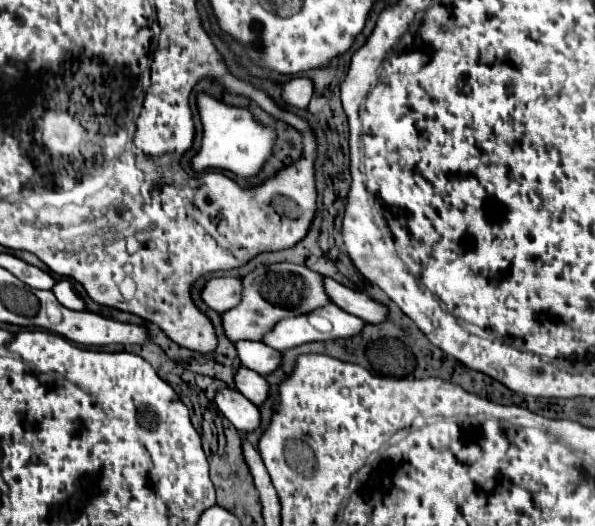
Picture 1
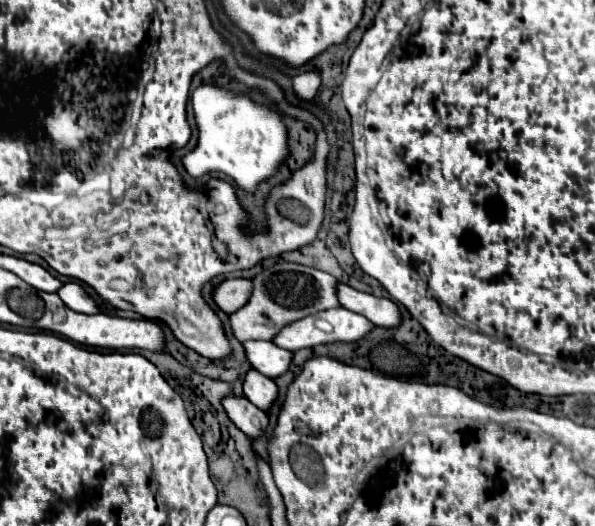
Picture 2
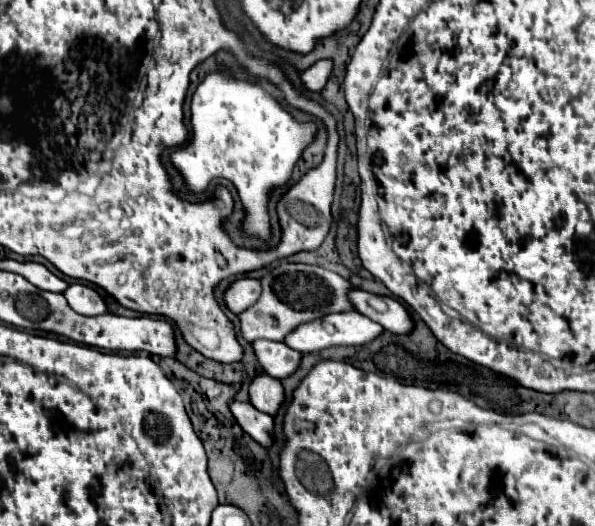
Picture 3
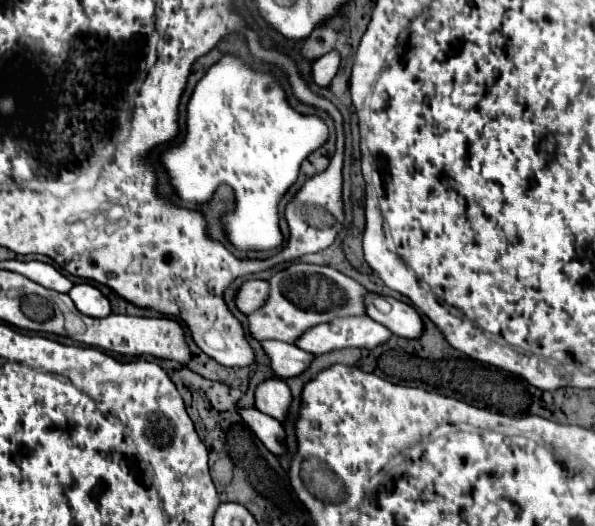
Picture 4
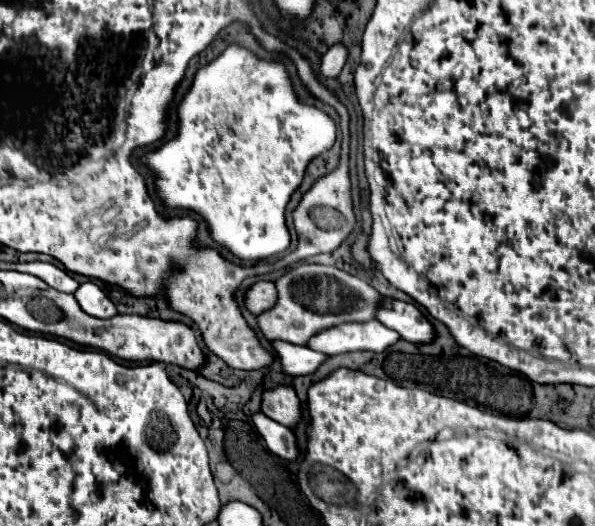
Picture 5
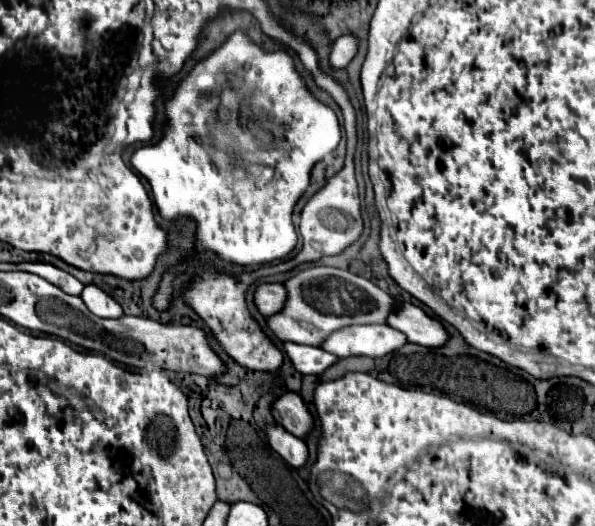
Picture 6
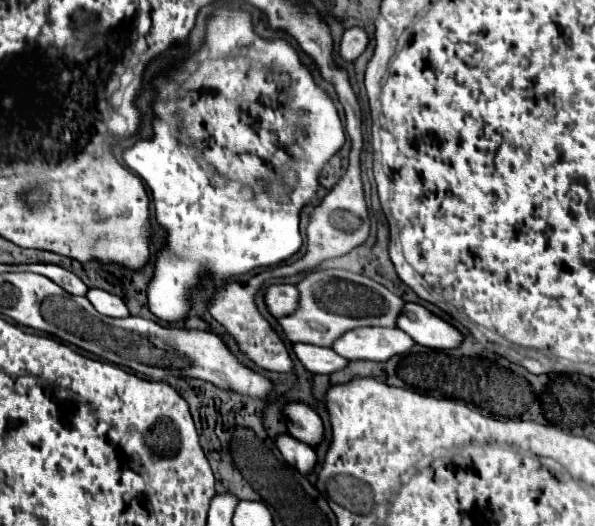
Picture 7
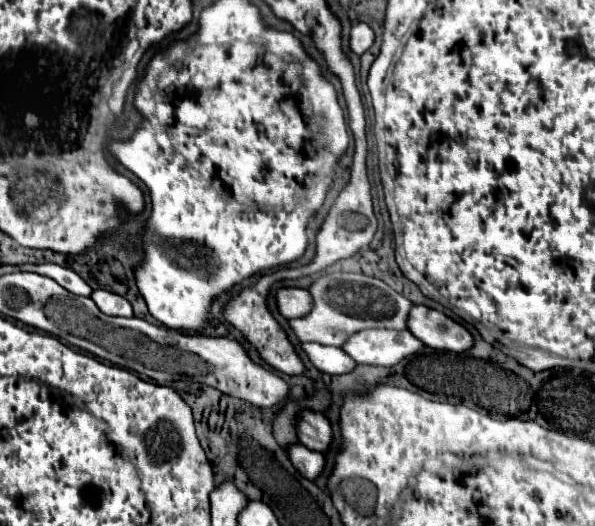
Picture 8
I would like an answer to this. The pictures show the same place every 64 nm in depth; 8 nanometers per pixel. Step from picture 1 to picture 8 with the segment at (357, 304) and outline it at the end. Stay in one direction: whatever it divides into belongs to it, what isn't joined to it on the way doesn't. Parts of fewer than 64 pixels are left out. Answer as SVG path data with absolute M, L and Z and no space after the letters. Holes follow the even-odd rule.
M412 306L412 312L408 314L408 330L436 350L466 352L472 346L472 336L464 326L428 306Z

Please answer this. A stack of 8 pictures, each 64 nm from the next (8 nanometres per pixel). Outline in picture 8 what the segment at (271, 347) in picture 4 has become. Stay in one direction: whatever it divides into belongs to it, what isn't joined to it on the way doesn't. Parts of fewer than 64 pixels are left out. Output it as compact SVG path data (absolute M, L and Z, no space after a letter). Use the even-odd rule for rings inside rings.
M302 344L302 352L308 356L312 366L324 374L346 374L356 366L356 362L336 346Z

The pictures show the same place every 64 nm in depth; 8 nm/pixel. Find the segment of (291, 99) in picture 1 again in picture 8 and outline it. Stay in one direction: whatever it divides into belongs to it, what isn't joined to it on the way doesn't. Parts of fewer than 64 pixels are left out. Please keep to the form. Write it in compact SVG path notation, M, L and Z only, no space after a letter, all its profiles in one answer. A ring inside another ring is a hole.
M360 22L360 24L354 24L354 26L352 26L348 46L350 46L350 50L352 50L354 54L362 56L362 54L372 46L372 42L374 42L374 32L370 30L368 24Z

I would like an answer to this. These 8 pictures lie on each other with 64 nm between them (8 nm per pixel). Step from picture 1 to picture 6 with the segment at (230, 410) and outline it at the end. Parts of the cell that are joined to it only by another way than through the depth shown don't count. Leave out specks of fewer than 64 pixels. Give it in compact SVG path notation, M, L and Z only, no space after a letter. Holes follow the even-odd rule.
M266 424L266 436L268 436L268 444L270 448L280 454L290 466L294 468L302 468L308 462L308 448L306 444L292 436L286 428L282 428L280 424Z

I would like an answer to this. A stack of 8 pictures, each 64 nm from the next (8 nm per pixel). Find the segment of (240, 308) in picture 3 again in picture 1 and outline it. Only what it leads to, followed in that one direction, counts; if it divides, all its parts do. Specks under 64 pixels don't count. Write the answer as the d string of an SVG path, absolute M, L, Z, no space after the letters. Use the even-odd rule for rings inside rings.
M228 276L210 278L204 284L200 298L208 308L212 308L216 312L226 312L228 308L238 304L240 290L242 290L242 284L238 278L228 278Z

